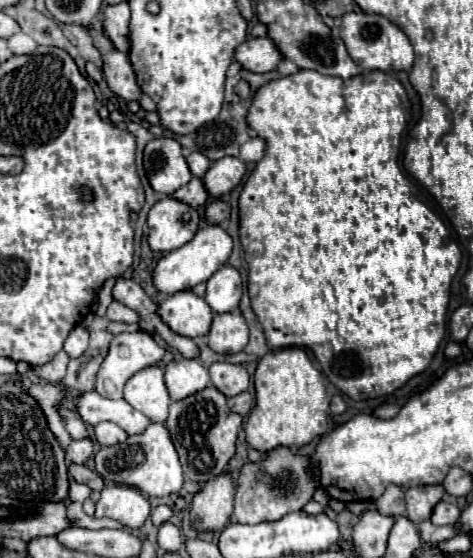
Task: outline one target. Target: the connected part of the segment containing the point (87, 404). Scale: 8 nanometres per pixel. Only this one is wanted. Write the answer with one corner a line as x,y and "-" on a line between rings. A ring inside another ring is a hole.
84,392
80,398
76,396
74,402
80,418
92,426
108,420
118,424
132,436
132,434
142,434
150,424
150,420
142,412
134,410
126,400
110,400
100,396
98,392

